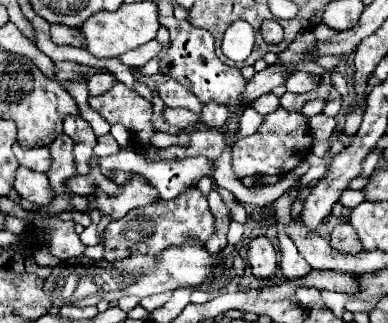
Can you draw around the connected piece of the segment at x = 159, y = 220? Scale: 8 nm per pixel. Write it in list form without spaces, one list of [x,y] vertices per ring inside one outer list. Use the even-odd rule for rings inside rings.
[[[188,187],[184,193],[180,193],[174,199],[158,199],[146,207],[138,207],[128,211],[122,219],[112,221],[104,229],[104,259],[106,261],[118,261],[132,255],[152,255],[158,257],[168,247],[178,247],[188,241],[200,241],[206,245],[206,241],[216,231],[216,217],[212,215],[206,195],[198,187]]]

